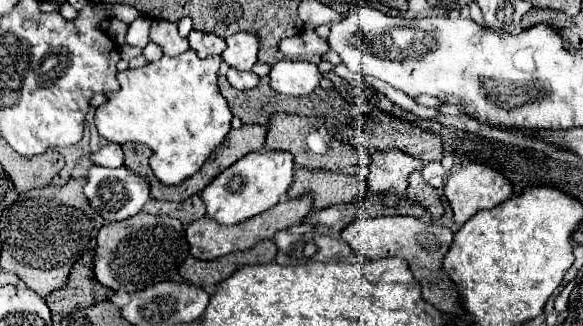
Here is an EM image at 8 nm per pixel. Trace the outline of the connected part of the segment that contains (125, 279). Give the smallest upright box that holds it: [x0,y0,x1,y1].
[94,212,190,292]

